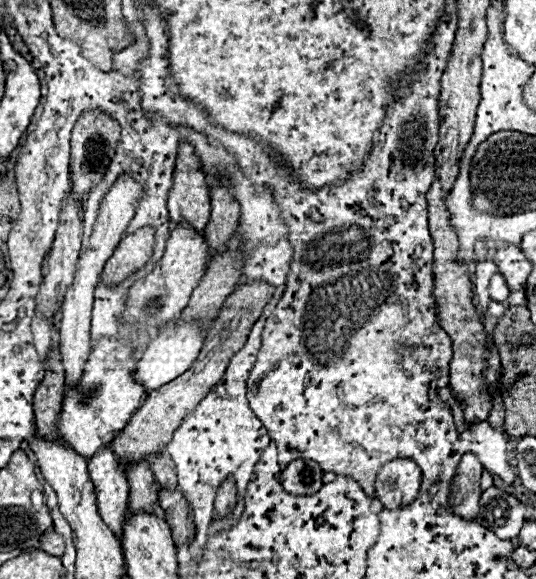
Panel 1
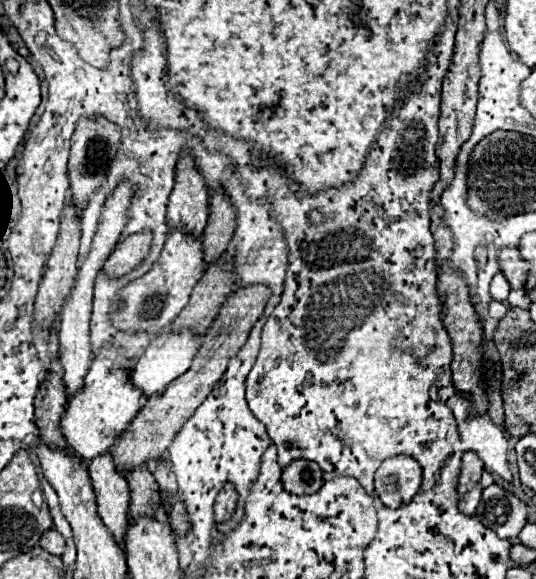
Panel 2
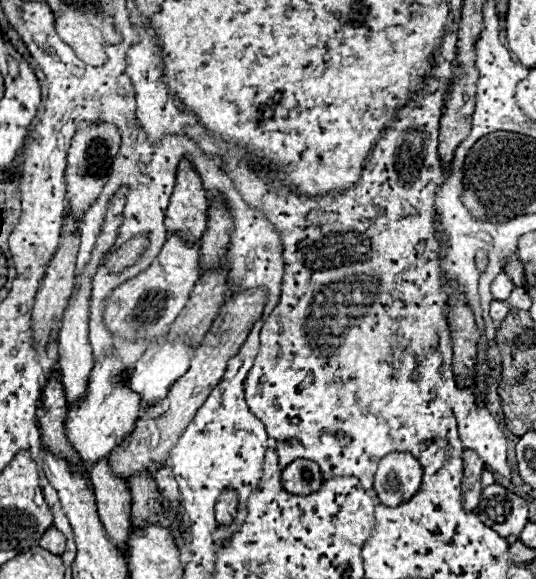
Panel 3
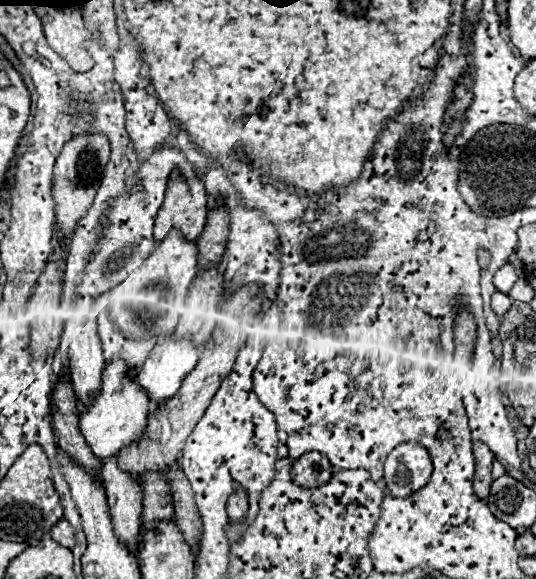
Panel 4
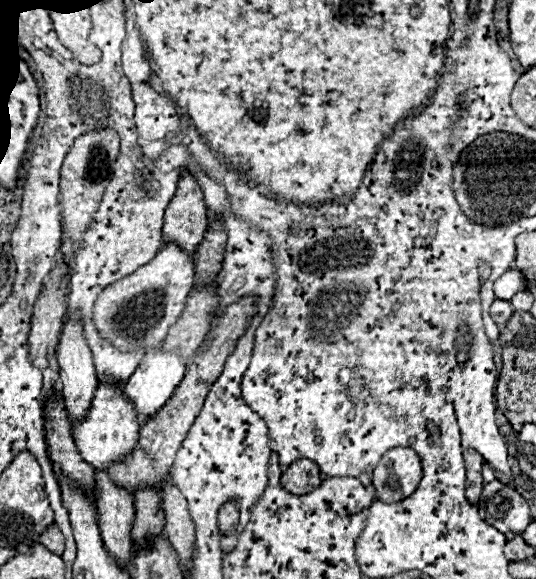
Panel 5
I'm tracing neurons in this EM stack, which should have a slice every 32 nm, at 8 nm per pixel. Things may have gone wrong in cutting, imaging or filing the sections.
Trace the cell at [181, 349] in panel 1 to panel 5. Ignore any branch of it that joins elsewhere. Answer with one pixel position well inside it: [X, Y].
[151, 387]

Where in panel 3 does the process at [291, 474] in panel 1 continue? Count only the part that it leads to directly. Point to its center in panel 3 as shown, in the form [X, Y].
[303, 478]

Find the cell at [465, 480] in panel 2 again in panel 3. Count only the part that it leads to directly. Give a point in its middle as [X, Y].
[473, 465]

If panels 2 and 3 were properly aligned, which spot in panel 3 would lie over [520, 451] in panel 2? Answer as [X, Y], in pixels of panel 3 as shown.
[520, 451]

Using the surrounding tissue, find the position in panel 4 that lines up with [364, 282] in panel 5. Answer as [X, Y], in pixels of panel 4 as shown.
[365, 274]

